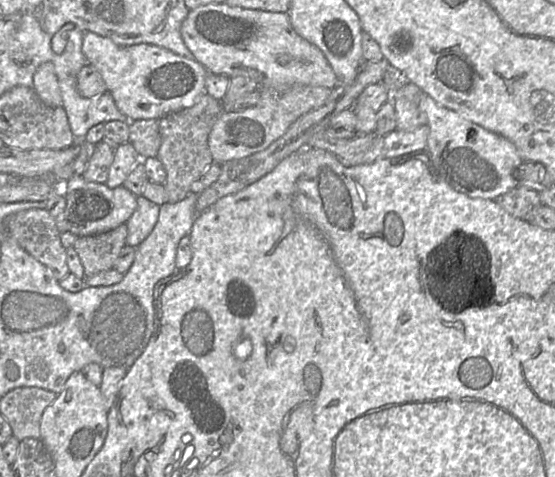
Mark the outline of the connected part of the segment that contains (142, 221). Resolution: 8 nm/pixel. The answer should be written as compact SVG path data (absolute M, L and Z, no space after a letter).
M137 196L137 208L125 223L128 228L126 245L138 247L153 230L159 215L159 207L143 196Z

